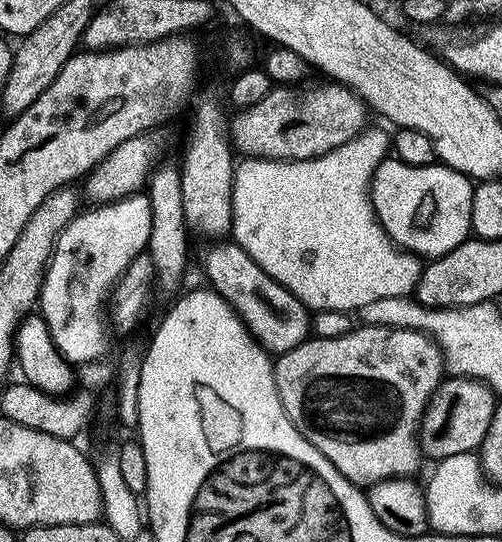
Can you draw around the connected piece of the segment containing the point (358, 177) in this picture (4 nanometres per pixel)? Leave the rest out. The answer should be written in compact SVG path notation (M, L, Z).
M371 126L369 129L357 135L352 141L340 145L335 151L330 151L318 159L305 159L288 163L285 159L251 159L243 158L234 169L234 192L232 193L232 209L234 221L232 224L232 239L249 253L252 261L264 269L279 283L287 287L300 302L311 312L323 311L324 309L336 309L347 313L357 313L368 301L380 301L382 297L409 296L422 276L423 260L417 254L405 255L402 251L394 248L392 240L386 236L387 228L378 222L378 216L374 214L374 205L370 201L370 184L374 182L374 171L381 165L382 160L387 158L392 147L392 135L388 130Z

